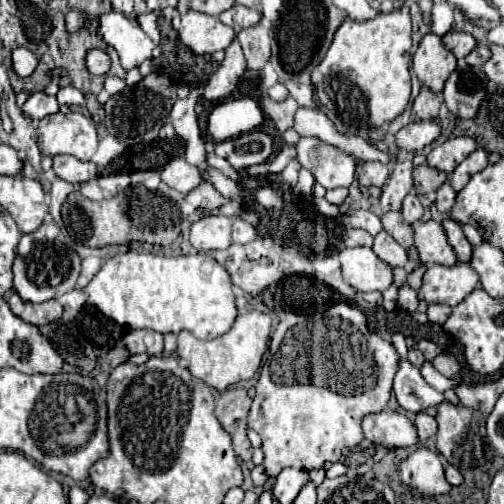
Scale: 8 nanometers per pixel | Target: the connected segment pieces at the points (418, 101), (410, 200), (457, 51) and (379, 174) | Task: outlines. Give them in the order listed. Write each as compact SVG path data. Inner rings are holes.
M422 86L420 94L414 98L414 104L412 104L412 114L414 114L414 120L434 120L438 118L438 110L440 110L440 96L434 94L430 88Z
M410 192L410 194L404 198L404 208L402 208L404 220L406 220L408 224L414 224L414 222L418 222L418 220L422 218L422 214L424 214L424 208L422 208L422 204L420 204L420 198L418 198L414 192Z
M450 30L448 34L444 34L442 42L458 60L464 60L476 48L476 40L472 34L456 32L456 30Z
M362 162L358 166L358 182L362 186L384 186L388 178L388 166L380 162Z

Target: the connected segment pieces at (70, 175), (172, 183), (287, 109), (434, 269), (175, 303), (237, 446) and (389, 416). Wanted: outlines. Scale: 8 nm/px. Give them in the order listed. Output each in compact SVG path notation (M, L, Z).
M58 154L52 160L54 160L52 162L54 174L70 184L80 184L86 180L92 180L98 174L94 162L82 162L74 156L68 156L68 154Z
M176 158L164 166L162 182L182 194L188 194L202 184L202 172L200 168L188 164L184 158Z
M262 96L262 110L270 116L270 120L276 124L280 134L284 134L286 130L292 128L292 124L294 124L292 116L294 116L296 108L298 108L298 104L294 98L286 98L284 102L274 104L268 96Z
M458 262L454 266L434 264L426 270L418 296L426 302L456 306L474 290L476 284L478 274L470 268L468 262Z
M128 250L126 254L118 254L100 268L100 272L84 286L84 294L88 294L88 304L96 306L104 316L112 318L120 326L130 328L148 328L156 330L160 334L168 332L182 332L188 330L196 338L216 338L222 336L226 330L230 330L238 310L234 304L234 292L228 272L210 256L204 252L198 252L194 256L158 256L148 252L134 252Z
M230 388L226 390L216 402L216 416L222 428L232 436L234 452L242 460L252 458L252 446L246 436L246 416L250 410L252 400L246 394L246 388Z
M382 410L376 414L366 414L362 418L364 438L372 444L386 444L394 448L408 448L418 442L414 424L394 410Z

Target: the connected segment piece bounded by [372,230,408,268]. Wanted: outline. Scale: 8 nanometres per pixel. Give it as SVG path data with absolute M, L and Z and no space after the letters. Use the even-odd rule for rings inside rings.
M382 230L380 234L376 234L372 250L376 252L376 256L378 256L380 260L384 260L386 264L390 264L392 268L404 266L404 264L408 262L406 250L404 250L386 230Z

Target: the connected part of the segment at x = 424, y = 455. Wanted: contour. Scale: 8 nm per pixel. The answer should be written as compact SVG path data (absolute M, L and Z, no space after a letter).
M418 448L402 460L398 464L398 474L406 486L416 488L424 496L438 496L450 490L438 454L428 448Z

